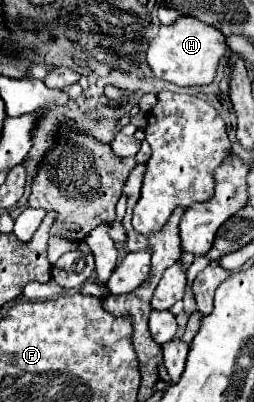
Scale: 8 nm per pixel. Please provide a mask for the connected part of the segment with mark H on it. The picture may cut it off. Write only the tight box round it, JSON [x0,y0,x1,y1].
[147,16,227,86]

